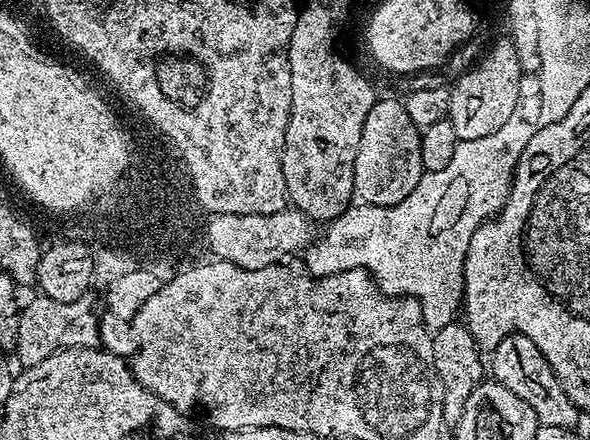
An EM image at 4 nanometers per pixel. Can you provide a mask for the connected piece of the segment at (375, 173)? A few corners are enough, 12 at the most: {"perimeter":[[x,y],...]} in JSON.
{"perimeter":[[403,103],[366,114],[355,195],[394,206],[424,175],[421,129]]}

